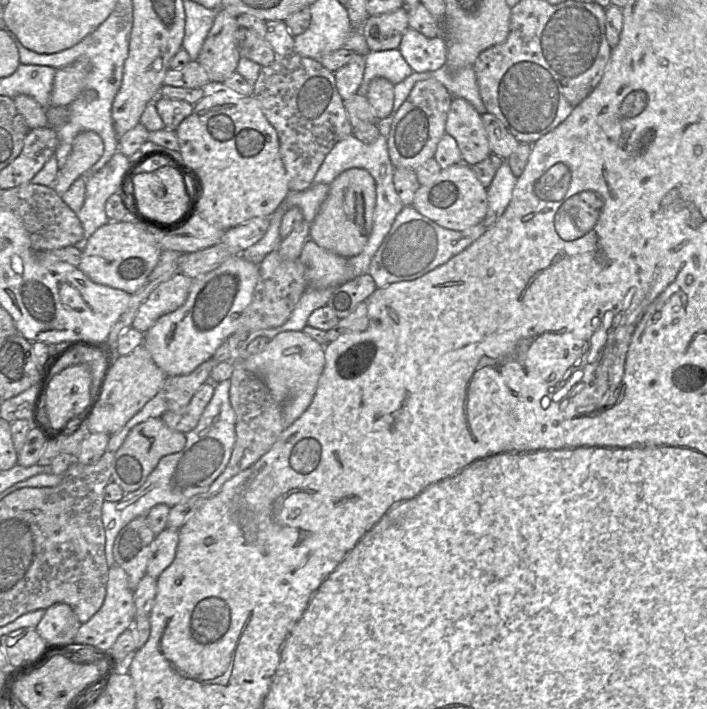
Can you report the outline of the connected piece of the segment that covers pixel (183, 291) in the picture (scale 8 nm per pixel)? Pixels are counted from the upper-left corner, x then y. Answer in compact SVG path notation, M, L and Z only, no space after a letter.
M181 272L159 284L140 305L132 327L145 334L160 317L176 311L185 304L192 284L193 279Z

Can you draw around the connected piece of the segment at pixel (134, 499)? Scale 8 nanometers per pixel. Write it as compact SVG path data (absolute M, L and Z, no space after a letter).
M230 379L215 384L213 397L205 407L197 426L185 434L186 444L183 450L162 457L138 490L126 493L117 502L104 501L102 522L106 538L105 555L109 568L116 564L113 545L117 534L124 526L139 516L146 516L155 505L166 504L171 508L206 492L224 471L236 442L236 416L230 402L230 387Z

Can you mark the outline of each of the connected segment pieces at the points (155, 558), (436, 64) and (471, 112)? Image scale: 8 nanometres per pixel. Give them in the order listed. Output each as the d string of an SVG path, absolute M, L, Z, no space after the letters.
M165 528L155 535L150 546L147 574L157 579L173 562L179 542L179 529Z
M410 27L401 40L399 51L412 70L418 73L436 71L443 67L447 60L443 36L427 38Z
M463 98L452 100L446 134L455 138L462 154L462 164L473 166L492 154L482 115Z

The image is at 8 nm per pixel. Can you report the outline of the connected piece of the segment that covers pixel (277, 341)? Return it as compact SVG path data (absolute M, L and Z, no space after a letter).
M285 331L272 338L265 348L243 360L243 367L260 377L281 406L286 427L310 406L325 365L324 346L303 331Z

